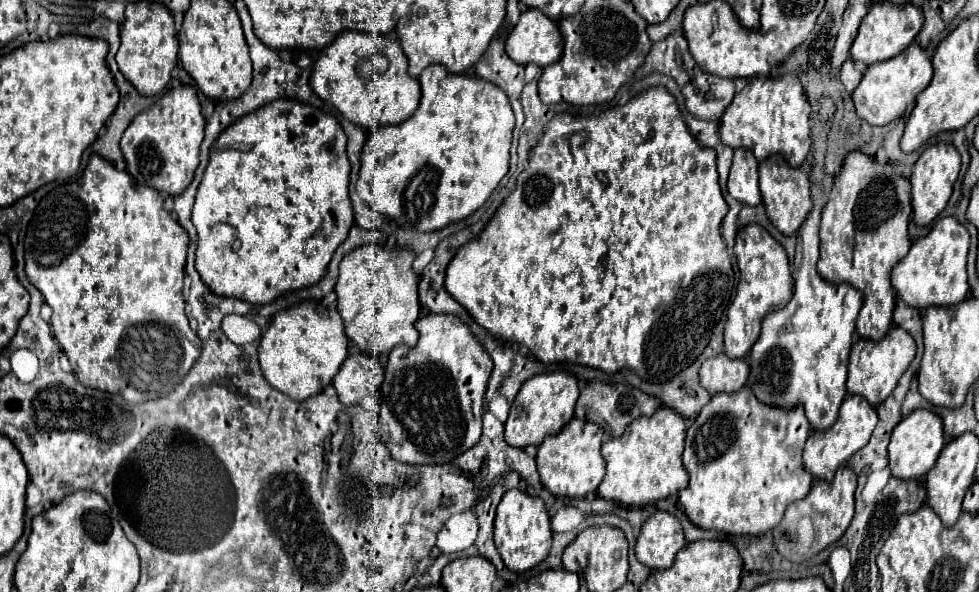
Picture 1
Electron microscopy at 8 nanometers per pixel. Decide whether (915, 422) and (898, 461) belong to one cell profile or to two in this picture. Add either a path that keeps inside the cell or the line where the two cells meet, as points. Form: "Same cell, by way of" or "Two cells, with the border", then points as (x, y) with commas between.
Same cell, by way of (906, 443)

